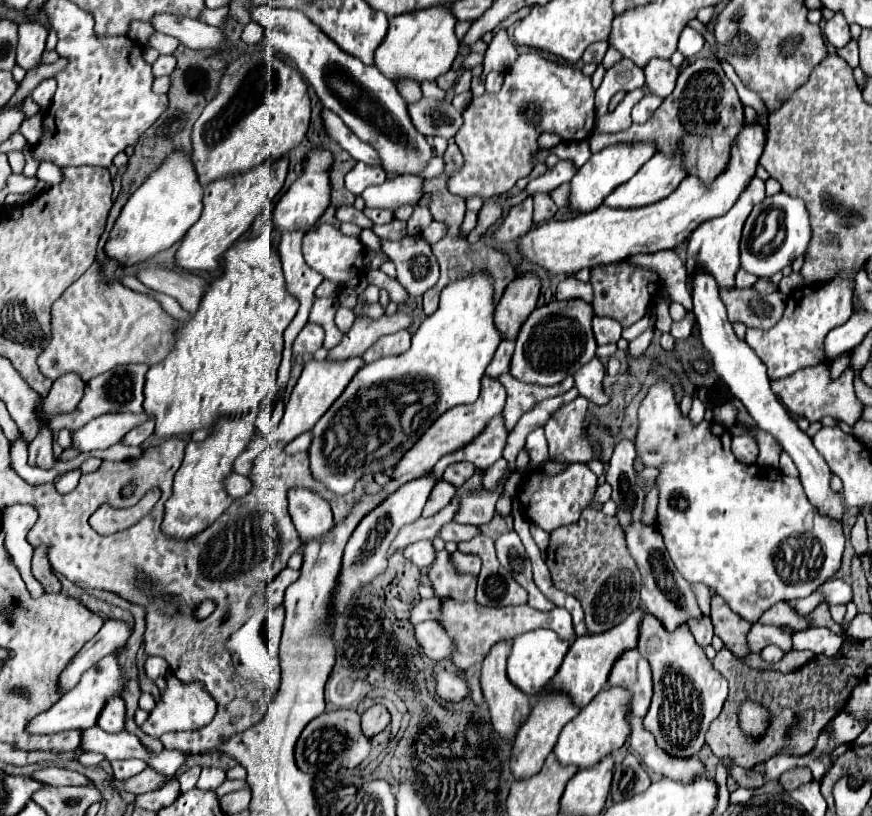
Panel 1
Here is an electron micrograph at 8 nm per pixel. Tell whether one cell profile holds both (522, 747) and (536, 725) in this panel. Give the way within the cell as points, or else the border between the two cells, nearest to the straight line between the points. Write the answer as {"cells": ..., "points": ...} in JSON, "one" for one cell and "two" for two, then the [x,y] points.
{"cells":"one","points":[[523,734]]}

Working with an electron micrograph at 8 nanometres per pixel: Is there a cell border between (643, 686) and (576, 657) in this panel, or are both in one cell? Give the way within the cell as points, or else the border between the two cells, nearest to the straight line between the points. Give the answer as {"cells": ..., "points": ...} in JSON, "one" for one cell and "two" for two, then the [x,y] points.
{"cells":"two","points":[[608,685],[608,679],[611,675],[611,670],[614,668],[615,662],[618,662],[624,655],[626,655],[627,652],[637,649]]}

